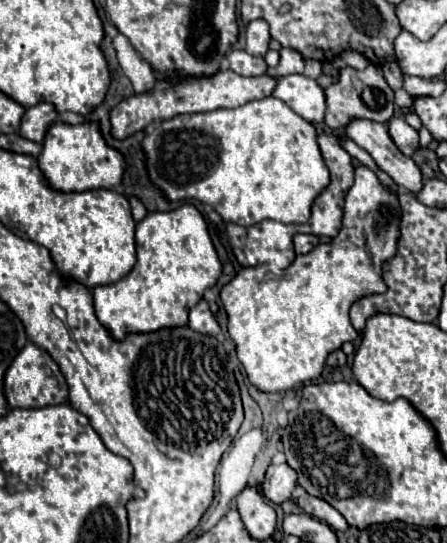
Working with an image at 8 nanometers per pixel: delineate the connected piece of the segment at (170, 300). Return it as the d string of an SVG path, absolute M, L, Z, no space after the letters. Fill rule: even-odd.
M188 203L170 213L150 213L140 221L136 225L136 251L138 261L124 279L92 289L96 317L116 341L164 327L184 327L190 307L202 299L208 287L216 285L222 273L206 221Z

